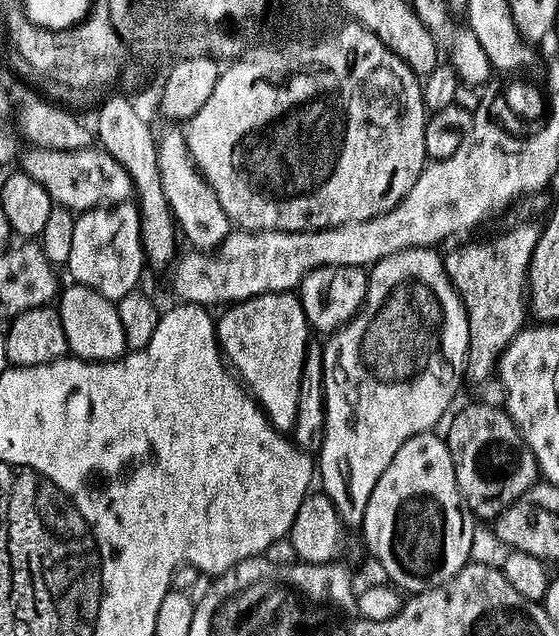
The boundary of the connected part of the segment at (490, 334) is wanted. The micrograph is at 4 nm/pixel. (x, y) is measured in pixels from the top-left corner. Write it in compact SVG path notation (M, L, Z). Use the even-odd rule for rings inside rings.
M521 222L506 234L497 234L482 242L465 242L454 250L444 251L445 271L461 297L469 321L465 372L470 383L480 384L494 377L501 353L526 325L529 265L540 235L538 223Z

